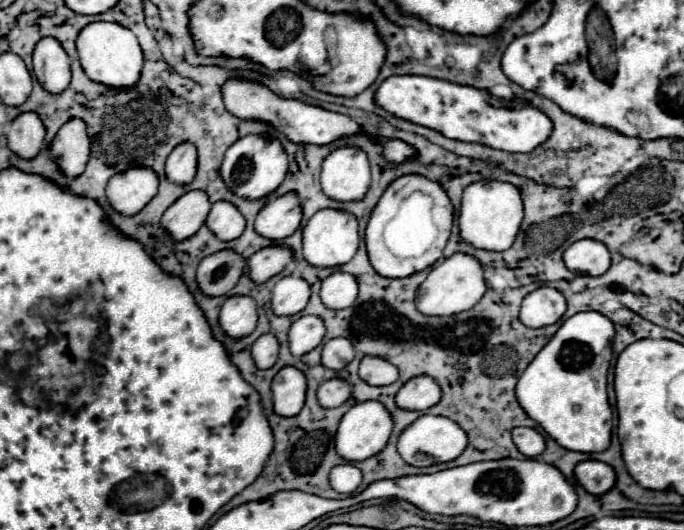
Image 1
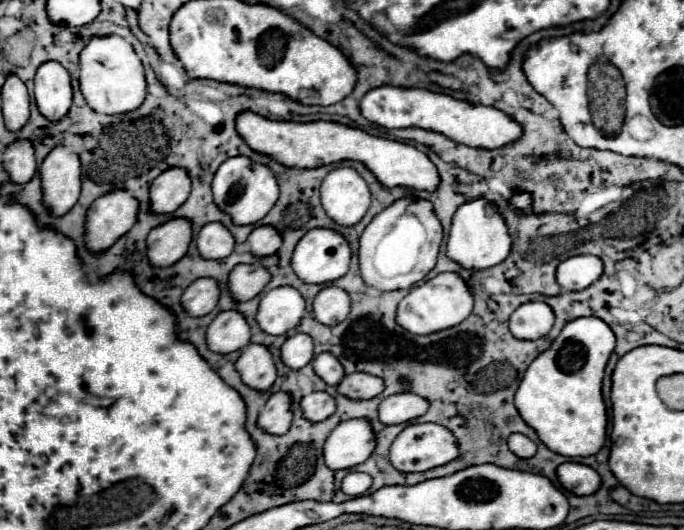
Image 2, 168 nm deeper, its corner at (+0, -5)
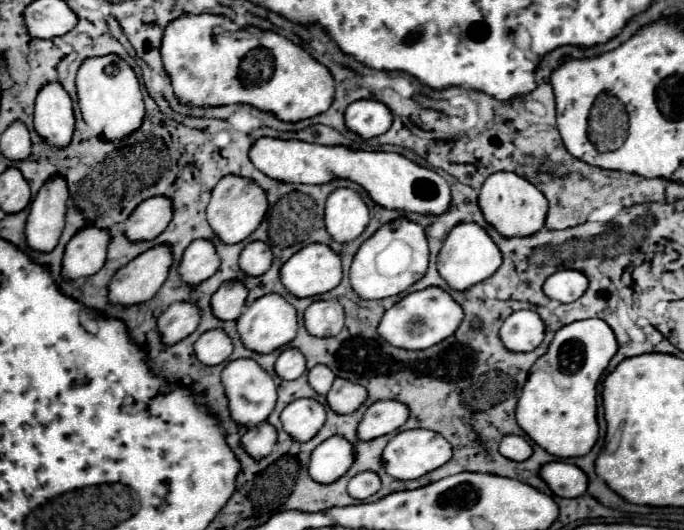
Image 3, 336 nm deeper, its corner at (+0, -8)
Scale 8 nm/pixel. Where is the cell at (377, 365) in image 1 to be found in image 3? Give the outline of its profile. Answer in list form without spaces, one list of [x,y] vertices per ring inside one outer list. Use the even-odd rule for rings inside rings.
[[[335,379],[331,391],[327,393],[329,407],[339,415],[353,413],[365,399],[367,399],[367,391],[361,385],[355,385],[347,379]]]

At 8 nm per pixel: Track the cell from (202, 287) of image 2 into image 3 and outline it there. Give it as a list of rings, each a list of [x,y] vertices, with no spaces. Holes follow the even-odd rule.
[[[175,303],[169,305],[157,319],[157,331],[165,345],[175,345],[191,335],[199,325],[199,311],[195,305]]]

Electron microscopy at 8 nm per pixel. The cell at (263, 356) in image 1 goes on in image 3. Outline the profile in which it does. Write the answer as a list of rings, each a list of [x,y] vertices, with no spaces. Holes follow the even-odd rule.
[[[253,359],[231,361],[221,373],[221,383],[225,387],[229,415],[237,425],[253,427],[253,425],[267,421],[269,413],[273,411],[273,407],[277,403],[277,387],[275,387],[273,379]]]

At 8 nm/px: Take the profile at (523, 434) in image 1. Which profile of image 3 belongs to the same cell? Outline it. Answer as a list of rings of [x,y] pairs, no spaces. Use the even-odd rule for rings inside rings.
[[[507,435],[501,439],[499,443],[499,453],[511,461],[525,461],[531,457],[533,449],[531,445],[523,439],[523,437],[517,437],[517,435]]]

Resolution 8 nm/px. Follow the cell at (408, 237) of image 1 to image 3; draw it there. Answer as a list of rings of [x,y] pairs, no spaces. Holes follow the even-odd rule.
[[[395,219],[383,225],[373,237],[369,237],[359,247],[349,269],[349,281],[353,291],[361,299],[385,299],[403,293],[415,281],[419,281],[427,271],[427,263],[429,263],[429,245],[423,227],[407,219]]]

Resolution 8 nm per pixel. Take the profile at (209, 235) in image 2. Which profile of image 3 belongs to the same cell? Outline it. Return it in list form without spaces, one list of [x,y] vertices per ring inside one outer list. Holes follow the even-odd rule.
[[[205,239],[193,241],[179,263],[179,277],[183,283],[195,287],[203,281],[207,281],[217,269],[219,269],[219,255],[215,251],[215,245]]]

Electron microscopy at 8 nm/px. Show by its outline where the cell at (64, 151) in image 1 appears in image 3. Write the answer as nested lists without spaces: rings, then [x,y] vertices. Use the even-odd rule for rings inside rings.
[[[51,177],[31,203],[25,225],[25,241],[29,249],[41,253],[55,249],[63,231],[63,217],[67,211],[65,201],[67,185],[63,185],[63,177]]]

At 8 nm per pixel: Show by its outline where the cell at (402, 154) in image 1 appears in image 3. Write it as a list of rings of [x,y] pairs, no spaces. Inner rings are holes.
[[[263,137],[251,147],[253,165],[275,181],[299,181],[307,185],[323,185],[333,179],[359,183],[369,197],[385,207],[419,215],[443,215],[451,207],[451,191],[447,181],[433,169],[419,167],[397,153],[351,151],[347,147],[327,147],[305,141],[281,141]]]

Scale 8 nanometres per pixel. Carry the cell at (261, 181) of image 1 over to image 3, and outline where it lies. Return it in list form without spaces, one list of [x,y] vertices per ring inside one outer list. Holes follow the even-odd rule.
[[[223,177],[223,181],[219,181],[213,189],[211,203],[207,207],[207,221],[223,243],[233,245],[247,239],[259,227],[265,211],[267,197],[263,197],[263,189],[259,189],[259,185],[243,177]]]

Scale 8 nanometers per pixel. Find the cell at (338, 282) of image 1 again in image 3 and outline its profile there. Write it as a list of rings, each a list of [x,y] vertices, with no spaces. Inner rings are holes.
[[[315,301],[307,307],[303,323],[313,337],[333,337],[343,329],[343,307],[339,301]]]

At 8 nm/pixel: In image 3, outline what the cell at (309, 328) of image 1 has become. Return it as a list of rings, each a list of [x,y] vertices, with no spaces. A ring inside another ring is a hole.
[[[285,349],[277,363],[275,363],[275,373],[277,377],[285,379],[285,381],[293,381],[293,379],[299,379],[303,373],[307,371],[305,367],[305,361],[303,361],[303,355],[297,351],[297,349]]]

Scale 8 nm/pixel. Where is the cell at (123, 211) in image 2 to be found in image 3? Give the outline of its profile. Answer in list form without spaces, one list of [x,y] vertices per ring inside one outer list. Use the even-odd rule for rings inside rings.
[[[83,229],[65,247],[61,275],[65,281],[95,275],[107,257],[107,233],[103,229]]]

